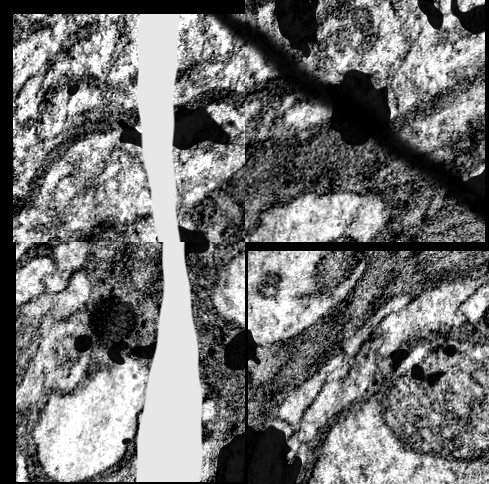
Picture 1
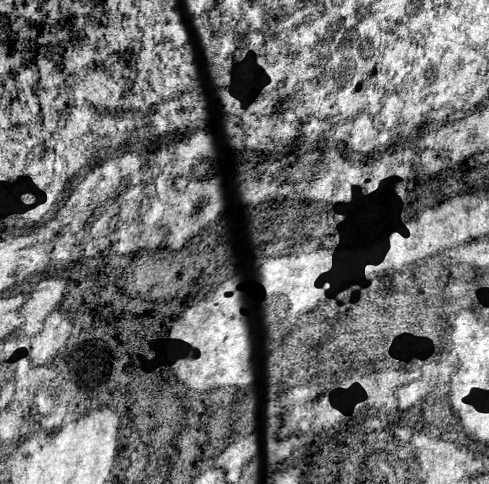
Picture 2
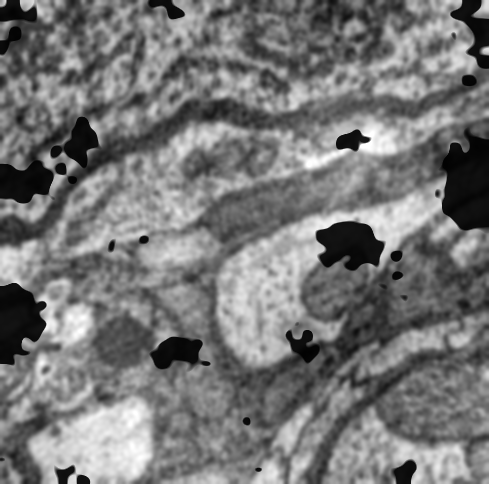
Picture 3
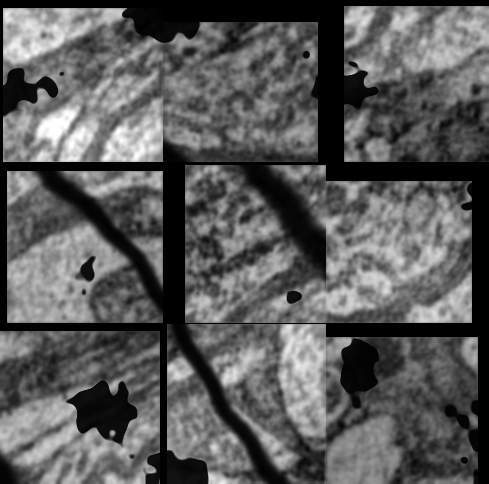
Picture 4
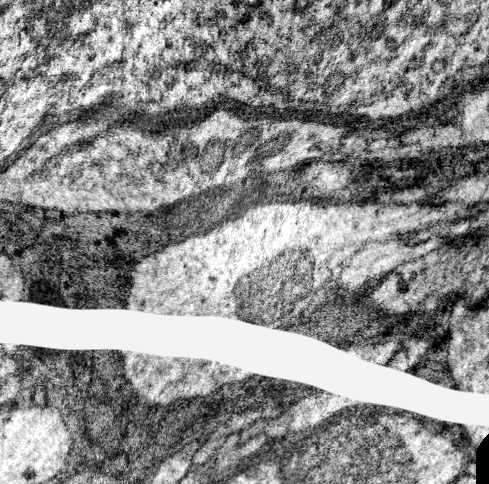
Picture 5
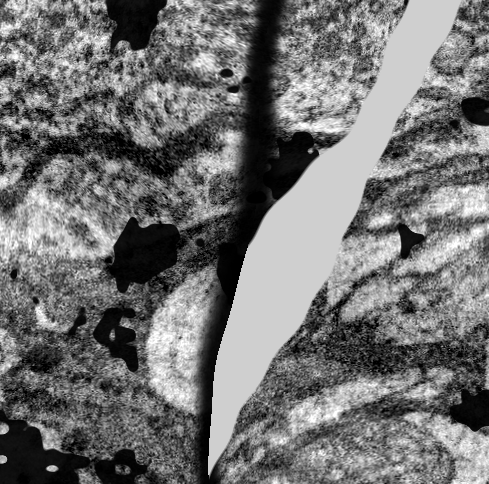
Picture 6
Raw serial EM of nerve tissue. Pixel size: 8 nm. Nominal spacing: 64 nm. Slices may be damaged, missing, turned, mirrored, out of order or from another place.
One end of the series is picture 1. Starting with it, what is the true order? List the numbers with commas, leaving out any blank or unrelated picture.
1, 2, 3, 4, 5, 6

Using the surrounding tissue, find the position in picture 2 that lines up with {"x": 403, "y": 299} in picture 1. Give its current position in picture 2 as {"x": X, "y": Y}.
{"x": 338, "y": 372}

